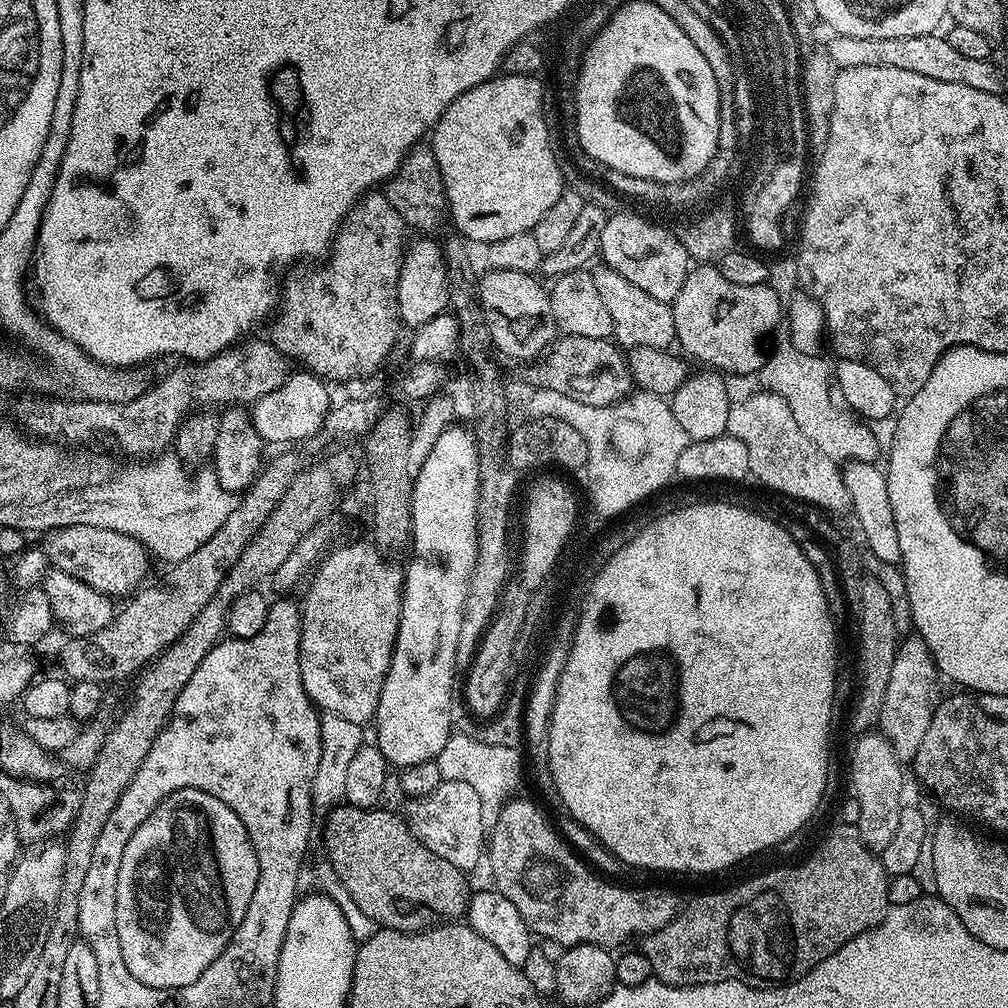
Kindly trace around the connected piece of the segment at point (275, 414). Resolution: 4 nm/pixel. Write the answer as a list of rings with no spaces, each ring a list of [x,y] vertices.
[[[298,370],[291,373],[282,386],[260,397],[250,411],[255,428],[265,443],[290,444],[317,437],[332,409],[327,387],[329,385],[321,377],[307,370]]]

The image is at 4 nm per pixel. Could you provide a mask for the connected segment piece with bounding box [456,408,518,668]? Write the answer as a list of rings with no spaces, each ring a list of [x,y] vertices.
[[[480,408],[480,421],[474,425],[480,446],[480,501],[476,504],[476,568],[468,601],[464,603],[462,634],[458,634],[457,667],[466,668],[480,647],[480,639],[496,614],[500,593],[506,587],[508,576],[508,507],[516,488],[517,473],[508,464],[509,421],[500,424],[500,408]]]

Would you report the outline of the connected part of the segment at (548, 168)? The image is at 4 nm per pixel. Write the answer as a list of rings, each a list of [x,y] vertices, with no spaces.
[[[497,74],[492,79],[466,90],[454,102],[450,102],[448,109],[442,114],[442,118],[436,123],[436,127],[430,133],[430,147],[434,150],[434,158],[438,162],[438,170],[442,170],[442,182],[448,199],[447,211],[450,213],[450,220],[456,223],[455,231],[467,241],[477,240],[478,242],[494,243],[502,238],[511,238],[514,234],[531,232],[536,223],[558,202],[558,198],[566,191],[566,177],[560,171],[561,161],[556,158],[556,152],[552,149],[552,140],[548,137],[548,120],[544,117],[544,88],[536,81],[535,75],[531,76],[510,76]]]

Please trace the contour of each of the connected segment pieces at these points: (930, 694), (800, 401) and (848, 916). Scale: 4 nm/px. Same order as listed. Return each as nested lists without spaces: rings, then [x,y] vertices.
[[[915,634],[909,636],[909,640],[901,639],[896,649],[894,670],[890,670],[890,682],[886,685],[886,698],[882,701],[878,725],[901,762],[910,762],[918,754],[918,746],[930,726],[936,705],[942,699],[942,680],[926,642]]]
[[[784,338],[773,352],[769,351],[764,358],[764,364],[760,367],[758,380],[761,380],[763,387],[767,391],[778,394],[786,402],[786,406],[790,406],[790,414],[794,414],[794,422],[798,422],[798,430],[802,430],[802,434],[806,434],[806,438],[810,438],[810,442],[814,442],[814,446],[818,446],[818,450],[822,450],[822,454],[826,454],[837,462],[858,462],[873,463],[881,455],[881,449],[878,442],[875,441],[874,434],[871,433],[869,425],[863,419],[857,418],[851,411],[845,410],[834,398],[833,389],[830,387],[830,364],[823,360],[823,355],[802,354],[802,350],[798,350],[793,346],[791,340]]]
[[[837,823],[835,827],[836,829],[813,850],[812,856],[806,857],[801,864],[792,864],[789,868],[772,868],[769,872],[762,873],[761,876],[752,876],[749,880],[744,880],[741,884],[726,889],[725,892],[704,892],[701,896],[694,897],[689,904],[687,901],[677,912],[675,918],[666,926],[662,926],[662,930],[643,937],[642,950],[646,954],[646,958],[650,958],[653,977],[659,983],[669,984],[675,988],[689,988],[699,984],[713,984],[727,980],[743,980],[745,982],[759,982],[764,986],[779,986],[790,980],[802,978],[810,969],[818,966],[818,962],[822,962],[830,954],[834,954],[842,946],[846,946],[846,942],[858,938],[858,934],[869,932],[871,928],[881,924],[890,907],[888,902],[888,882],[890,879],[888,872],[882,866],[879,855],[871,852],[862,842],[860,831],[856,825]]]

